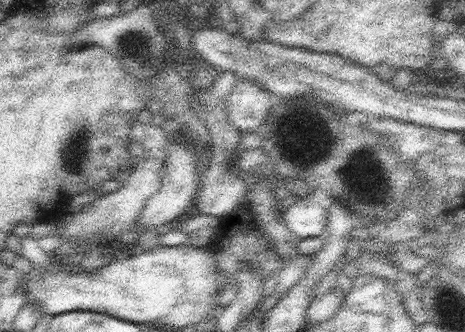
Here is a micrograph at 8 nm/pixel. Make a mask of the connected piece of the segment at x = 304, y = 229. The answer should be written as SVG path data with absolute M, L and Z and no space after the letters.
M314 196L301 197L287 210L281 210L287 228L299 238L323 234L327 228L328 210L325 202Z

